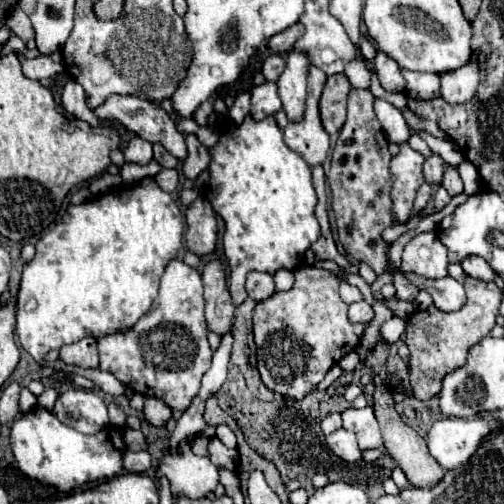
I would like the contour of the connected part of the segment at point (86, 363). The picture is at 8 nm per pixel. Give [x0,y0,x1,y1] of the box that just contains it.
[60,336,98,368]

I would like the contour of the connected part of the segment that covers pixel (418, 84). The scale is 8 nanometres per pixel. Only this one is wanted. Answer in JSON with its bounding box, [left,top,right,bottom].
[402,70,440,98]

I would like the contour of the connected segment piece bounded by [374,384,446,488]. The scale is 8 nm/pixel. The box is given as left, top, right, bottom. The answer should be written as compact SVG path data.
M386 384L376 386L374 392L374 414L380 422L382 428L382 438L384 438L384 446L390 452L390 456L396 460L396 464L402 468L402 472L406 474L406 478L412 482L412 486L420 486L420 488L428 488L428 486L436 486L436 482L440 482L440 478L444 478L444 468L432 458L432 454L428 452L426 440L408 424L402 422L400 414L394 408L394 400L392 400L392 390Z

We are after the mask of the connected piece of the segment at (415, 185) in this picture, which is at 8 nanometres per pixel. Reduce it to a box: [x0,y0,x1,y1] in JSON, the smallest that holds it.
[390,142,424,222]

